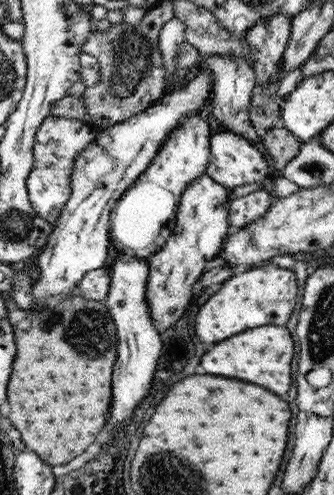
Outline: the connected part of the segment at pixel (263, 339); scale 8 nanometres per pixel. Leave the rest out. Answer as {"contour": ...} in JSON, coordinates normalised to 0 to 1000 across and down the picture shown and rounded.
{"contour":[[[763,661],[757,669],[728,669],[698,685],[650,693],[632,709],[620,709],[602,725],[602,737],[632,758],[674,758],[704,766],[734,766],[746,774],[769,774],[781,782],[805,782],[805,790],[829,790],[847,798],[871,786],[871,725],[877,725],[877,685],[853,661]]]}

